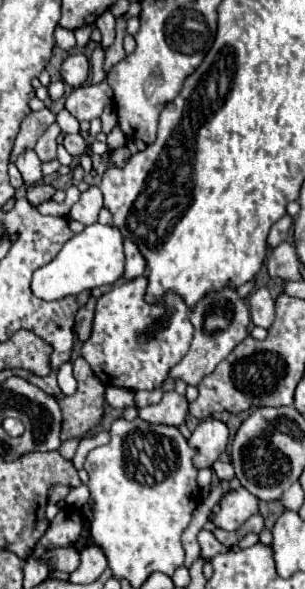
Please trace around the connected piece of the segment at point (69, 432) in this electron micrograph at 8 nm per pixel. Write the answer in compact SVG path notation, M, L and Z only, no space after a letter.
M83 357L73 363L73 375L77 379L77 391L57 401L63 411L63 441L71 437L85 437L99 425L103 417L105 387L93 375L91 367Z

